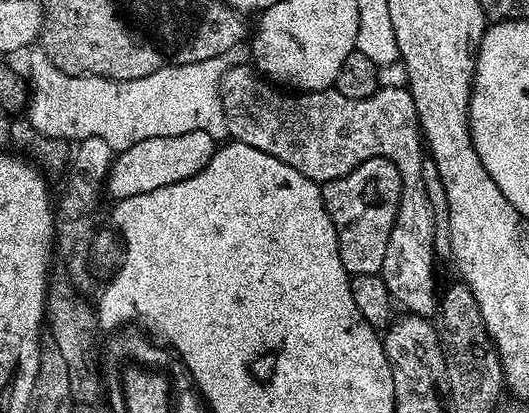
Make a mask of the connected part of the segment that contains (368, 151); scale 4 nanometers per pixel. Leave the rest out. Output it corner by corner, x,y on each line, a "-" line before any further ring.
231,64
220,83
222,110
226,120
225,132
231,133
229,136
233,140
248,143
248,147
256,147
280,159
280,163
296,167
300,175
319,183
348,175
348,171
370,157
383,157
396,163
402,180
402,202
398,208
398,218
392,227
392,235
388,239
388,255
384,255
380,276
403,310
417,313
419,317
433,318
440,309
440,293
439,290
434,290
434,220
422,178
424,141
420,136
418,112
412,103
409,88
402,86
401,89
398,85
390,85
387,89
386,86
380,87
368,99
348,99
348,95
340,95
340,91
332,87
313,91
283,91
247,65

